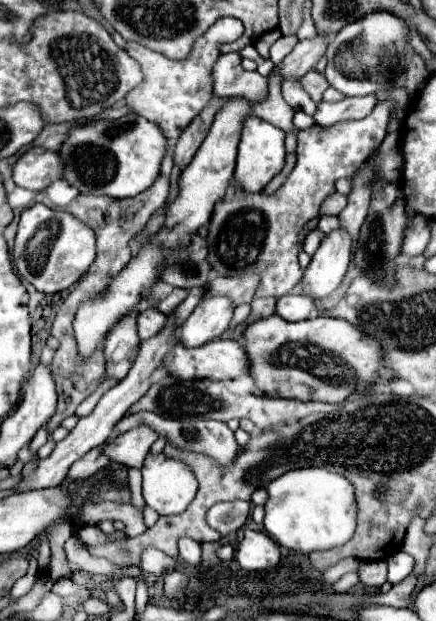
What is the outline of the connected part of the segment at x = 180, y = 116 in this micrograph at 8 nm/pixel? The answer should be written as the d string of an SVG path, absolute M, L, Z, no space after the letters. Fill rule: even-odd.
M220 18L206 34L202 34L194 42L188 58L184 60L170 60L164 54L140 46L138 42L126 42L126 52L140 64L144 74L144 80L126 94L126 106L138 116L144 116L150 122L158 122L168 140L178 140L178 136L206 108L206 104L212 98L210 66L214 64L214 58L218 58L220 54L218 44L234 42L240 34L242 22L238 22L236 18Z

